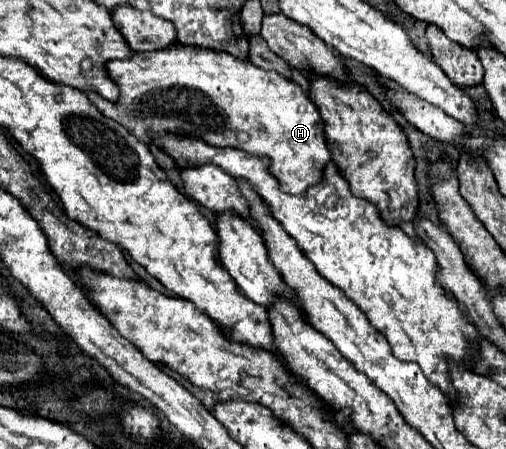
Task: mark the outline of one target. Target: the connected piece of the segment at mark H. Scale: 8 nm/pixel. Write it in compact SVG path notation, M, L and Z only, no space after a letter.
M178 43L166 49L134 53L130 59L112 59L104 67L108 77L116 83L120 97L112 103L102 95L98 97L94 91L88 91L88 99L98 105L106 117L126 127L138 141L146 141L146 145L150 145L154 143L150 133L178 133L184 137L202 139L214 147L234 147L256 157L266 157L270 161L270 173L280 181L280 189L292 195L306 193L312 185L324 179L324 169L332 157L324 139L322 117L304 89L278 71L260 69L250 61L232 57L226 51Z

